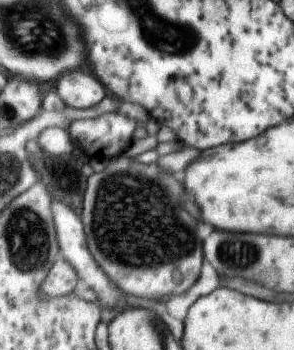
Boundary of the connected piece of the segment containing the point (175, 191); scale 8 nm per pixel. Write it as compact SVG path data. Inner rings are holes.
M120 155L112 159L101 172L94 172L89 177L85 195L81 218L92 255L125 294L166 302L173 295L192 289L204 276L204 241L198 237L198 221L182 205L186 189L172 172L165 171L157 162L142 164L134 158Z

